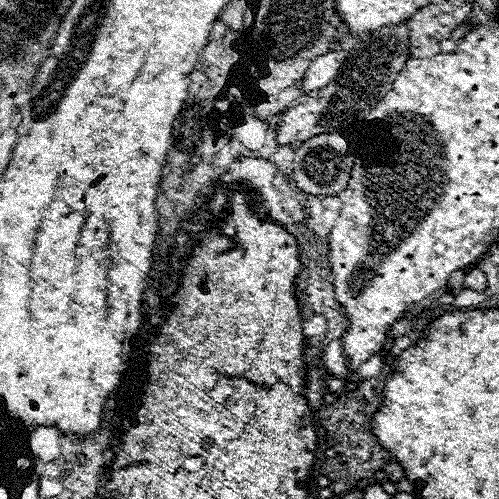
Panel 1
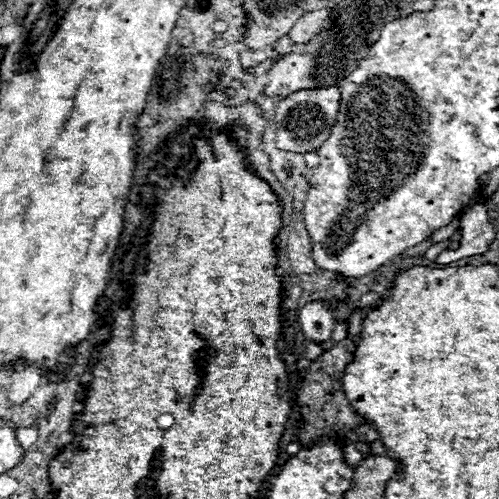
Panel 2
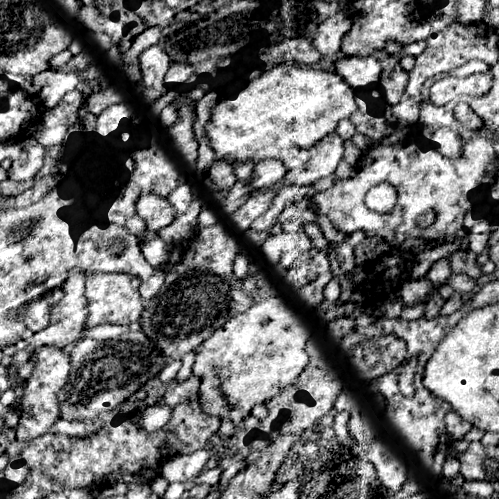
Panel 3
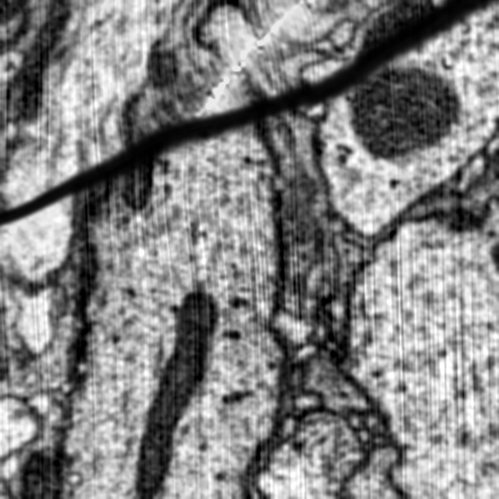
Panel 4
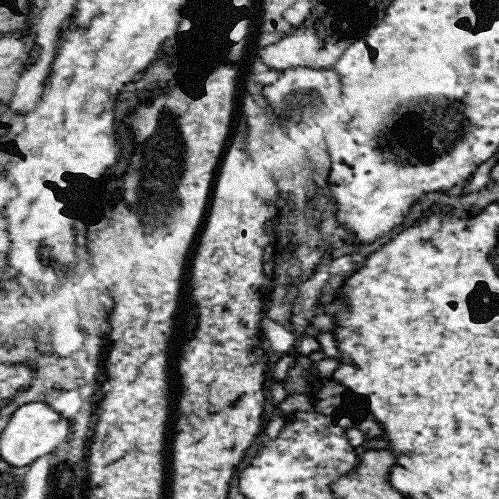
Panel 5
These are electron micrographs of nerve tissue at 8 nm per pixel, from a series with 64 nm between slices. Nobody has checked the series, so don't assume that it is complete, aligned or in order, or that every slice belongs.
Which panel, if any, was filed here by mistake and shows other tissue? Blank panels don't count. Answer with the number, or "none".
3

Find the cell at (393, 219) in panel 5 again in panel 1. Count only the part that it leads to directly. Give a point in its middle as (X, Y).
(441, 162)

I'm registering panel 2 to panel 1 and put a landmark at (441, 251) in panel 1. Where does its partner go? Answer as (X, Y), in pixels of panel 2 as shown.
(419, 213)

